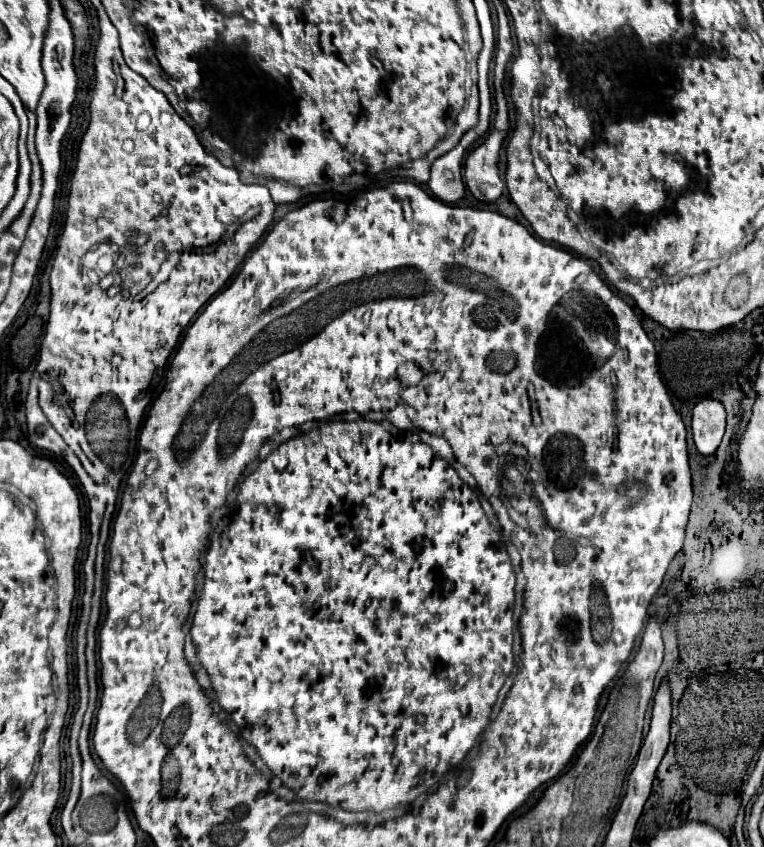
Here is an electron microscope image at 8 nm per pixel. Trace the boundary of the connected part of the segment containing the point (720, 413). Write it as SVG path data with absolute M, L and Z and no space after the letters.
M700 399L692 409L692 435L694 445L702 455L712 455L724 435L726 413L724 405L716 399Z

